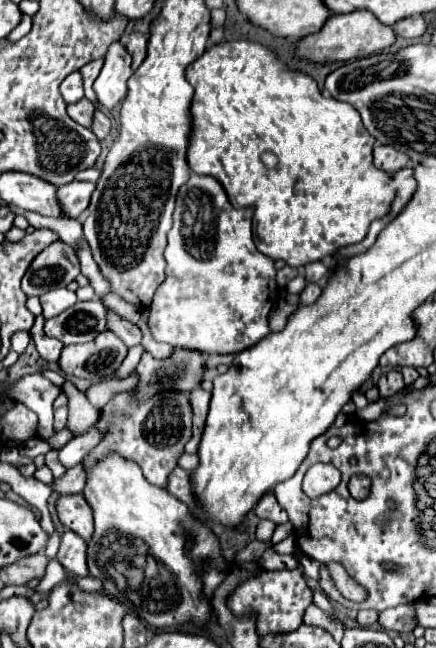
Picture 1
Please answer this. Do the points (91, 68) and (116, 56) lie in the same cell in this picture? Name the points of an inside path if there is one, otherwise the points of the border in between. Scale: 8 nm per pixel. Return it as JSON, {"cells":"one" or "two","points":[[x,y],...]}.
{"cells":"two","points":[[98,102],[96,92],[94,91],[93,86],[95,80],[99,77],[99,74],[101,73],[104,64],[104,57]]}

